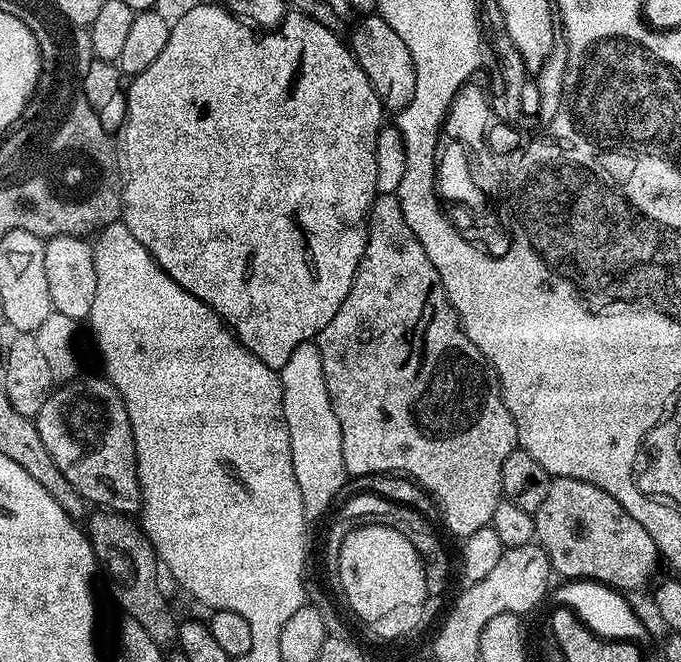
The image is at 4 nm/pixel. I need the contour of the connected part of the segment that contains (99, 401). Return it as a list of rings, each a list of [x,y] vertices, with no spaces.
[[[80,374],[53,387],[34,421],[54,466],[66,474],[66,482],[84,501],[100,510],[139,513],[140,483],[130,414],[126,414],[118,390],[107,378]]]

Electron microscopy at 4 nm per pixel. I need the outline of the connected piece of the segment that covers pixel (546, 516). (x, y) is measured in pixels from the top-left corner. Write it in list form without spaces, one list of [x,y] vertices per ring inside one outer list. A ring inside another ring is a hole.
[[[555,477],[550,486],[550,494],[546,494],[546,502],[542,502],[542,506],[538,506],[534,515],[536,518],[536,540],[540,547],[546,550],[546,554],[552,563],[553,573],[557,577],[564,576],[560,578],[567,578],[569,581],[593,580],[600,584],[606,584],[624,594],[631,594],[630,592],[634,591],[635,588],[642,587],[655,574],[656,564],[661,563],[660,552],[654,546],[654,538],[650,538],[650,534],[646,534],[646,526],[642,526],[642,522],[634,522],[634,518],[630,518],[630,514],[626,514],[626,510],[617,500],[610,498],[610,494],[606,494],[606,490],[598,490],[598,486],[590,486],[590,482],[582,482],[578,478]]]

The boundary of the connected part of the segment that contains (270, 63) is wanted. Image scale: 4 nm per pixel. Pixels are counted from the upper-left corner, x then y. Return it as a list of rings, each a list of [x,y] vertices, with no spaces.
[[[196,4],[193,8],[186,9],[177,20],[173,19],[171,25],[170,38],[166,38],[166,46],[162,50],[162,54],[158,54],[158,59],[147,70],[142,70],[142,74],[131,77],[129,83],[132,85],[128,88],[128,113],[124,112],[122,116],[124,120],[122,131],[122,222],[130,230],[130,234],[134,234],[134,238],[138,238],[138,242],[142,242],[142,246],[146,246],[148,253],[156,259],[158,266],[165,274],[174,278],[174,282],[178,286],[182,286],[182,290],[194,294],[194,298],[206,302],[206,306],[214,309],[220,315],[221,320],[236,333],[236,339],[241,340],[259,360],[266,362],[266,366],[279,370],[282,366],[286,366],[290,354],[294,354],[294,350],[298,350],[298,346],[315,341],[319,337],[326,322],[330,322],[330,318],[334,318],[334,314],[338,314],[338,306],[342,306],[342,302],[346,302],[346,294],[350,294],[350,286],[354,282],[368,241],[368,209],[371,208],[372,201],[378,195],[376,183],[380,180],[380,164],[376,161],[376,143],[380,140],[380,123],[386,119],[386,113],[380,105],[378,94],[374,94],[374,86],[370,86],[370,78],[366,78],[362,66],[358,66],[355,56],[352,55],[351,47],[339,35],[326,29],[325,26],[319,25],[313,16],[308,16],[304,12],[289,11],[278,28],[267,34],[260,34],[262,36],[257,40],[252,37],[253,29],[243,19],[233,15],[227,7],[221,6],[219,8],[216,4]]]

